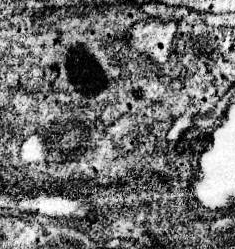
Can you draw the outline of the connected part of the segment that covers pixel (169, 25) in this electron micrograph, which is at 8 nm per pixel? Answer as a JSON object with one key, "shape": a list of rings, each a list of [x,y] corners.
{"shape":[[[147,17],[131,27],[131,31],[125,37],[125,43],[129,45],[129,49],[149,55],[149,59],[153,59],[155,63],[165,63],[175,33],[177,33],[175,19],[161,21],[155,17]]]}

